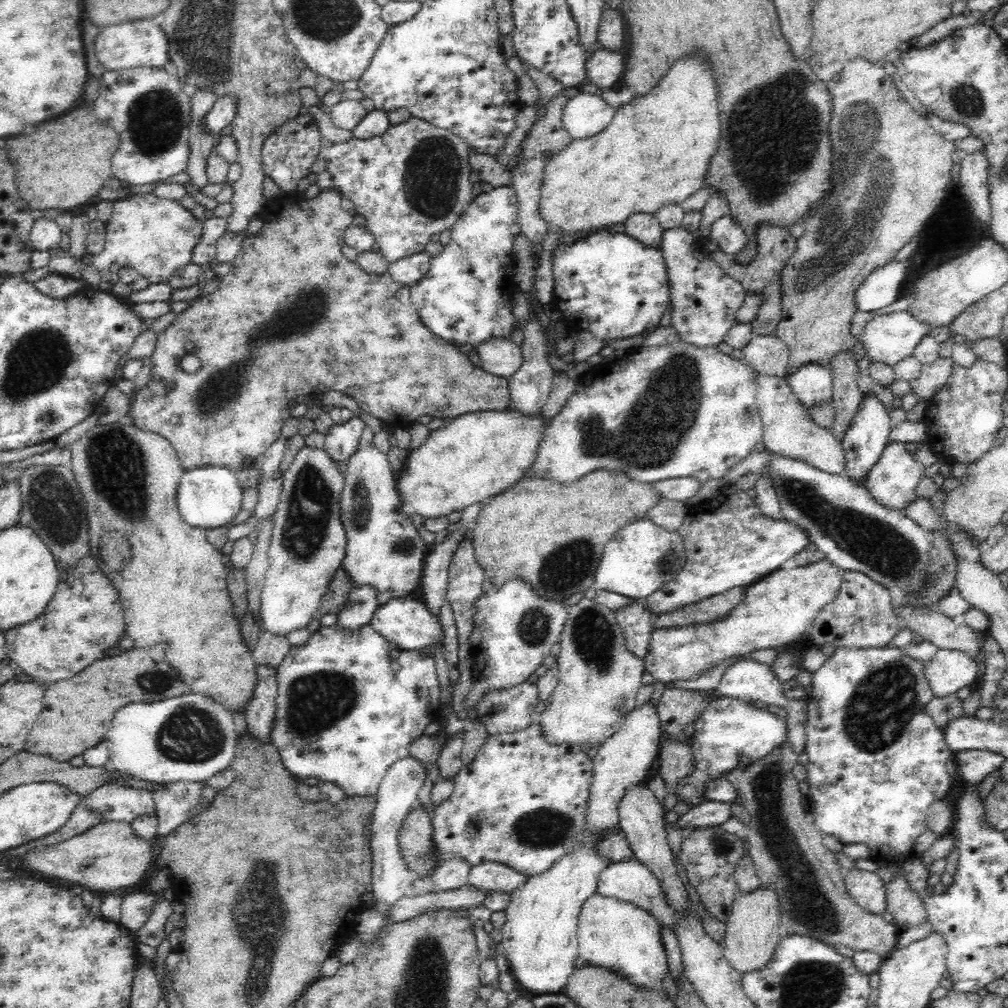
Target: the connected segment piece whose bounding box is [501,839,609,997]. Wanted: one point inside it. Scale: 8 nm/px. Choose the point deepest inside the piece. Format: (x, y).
(539, 935)

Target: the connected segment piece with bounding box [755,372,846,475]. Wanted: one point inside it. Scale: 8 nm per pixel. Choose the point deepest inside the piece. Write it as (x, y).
(788, 430)

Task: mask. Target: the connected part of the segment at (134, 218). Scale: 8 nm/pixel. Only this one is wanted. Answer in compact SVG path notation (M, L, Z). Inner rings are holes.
M143 189L128 199L114 201L111 218L106 223L103 251L93 255L92 264L104 272L113 262L137 270L150 283L168 282L182 266L191 262L192 251L202 238L202 223L195 219L179 201L161 199Z

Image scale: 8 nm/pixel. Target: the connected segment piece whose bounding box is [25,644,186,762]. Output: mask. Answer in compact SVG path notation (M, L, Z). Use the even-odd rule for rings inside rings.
M166 644L148 650L134 647L120 655L94 661L72 678L46 686L43 710L28 732L25 750L60 762L70 761L104 740L114 712L130 702L156 702L184 694L184 682L166 662ZM126 686L126 688L122 688ZM136 686L136 688L132 688Z

